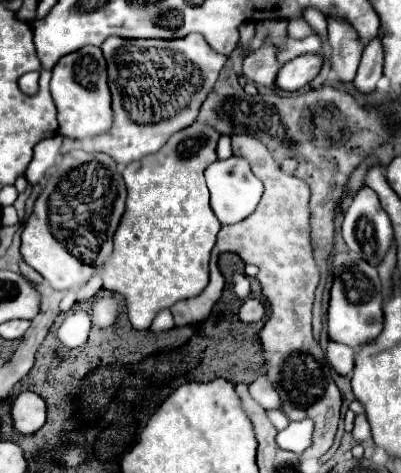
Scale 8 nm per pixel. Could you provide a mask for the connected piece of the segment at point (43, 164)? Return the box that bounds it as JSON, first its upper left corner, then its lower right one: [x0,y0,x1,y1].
[26,137,64,185]

